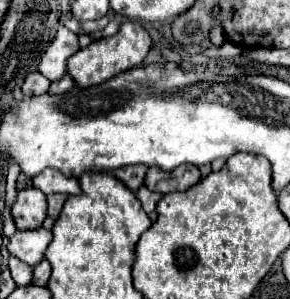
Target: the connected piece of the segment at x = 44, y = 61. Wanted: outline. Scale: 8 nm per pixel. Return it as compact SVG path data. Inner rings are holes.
M61 26L55 34L55 40L47 46L47 50L39 62L39 72L43 76L47 76L51 82L59 80L63 74L67 74L67 60L77 50L79 50L77 34L73 34Z

